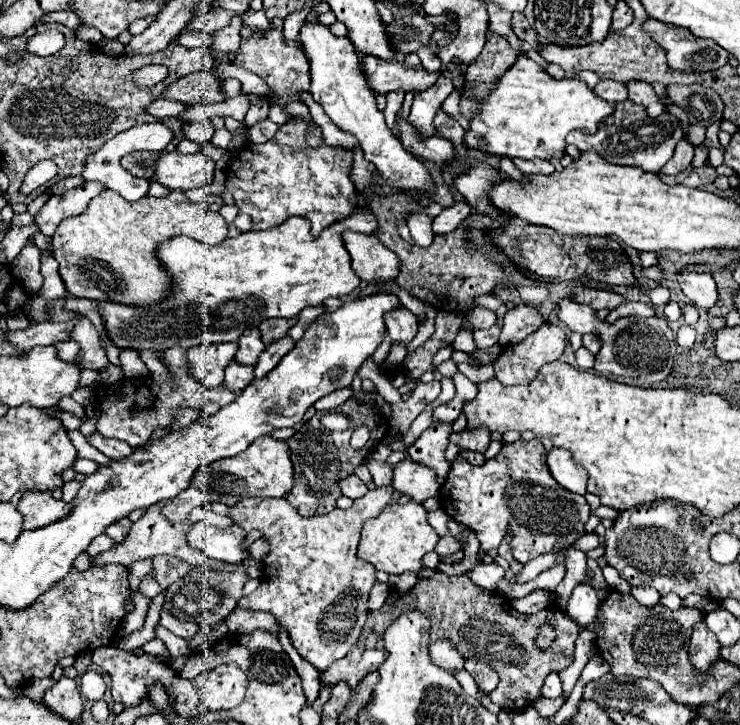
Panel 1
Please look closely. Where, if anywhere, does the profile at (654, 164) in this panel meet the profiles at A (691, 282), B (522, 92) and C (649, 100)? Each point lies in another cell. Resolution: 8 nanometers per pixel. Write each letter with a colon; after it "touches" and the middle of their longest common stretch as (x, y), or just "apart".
A: apart
B: touches (583, 131)
C: touches (658, 115)

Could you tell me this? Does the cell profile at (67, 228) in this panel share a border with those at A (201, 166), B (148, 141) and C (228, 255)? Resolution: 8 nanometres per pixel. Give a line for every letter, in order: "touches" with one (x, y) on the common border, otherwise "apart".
A: touches (178, 189)
B: touches (124, 197)
C: touches (165, 270)

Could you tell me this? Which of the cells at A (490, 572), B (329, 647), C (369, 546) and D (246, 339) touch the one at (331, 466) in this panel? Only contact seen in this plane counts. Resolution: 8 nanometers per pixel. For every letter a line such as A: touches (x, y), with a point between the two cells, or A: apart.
A: apart
B: touches (307, 516)
C: apart
D: apart

